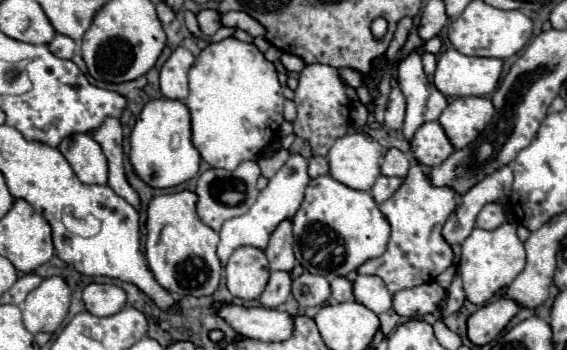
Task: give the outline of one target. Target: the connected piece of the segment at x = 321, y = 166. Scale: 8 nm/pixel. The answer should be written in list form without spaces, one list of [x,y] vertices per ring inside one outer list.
[[[312,156],[310,160],[308,160],[308,174],[312,176],[312,178],[316,178],[316,176],[320,176],[320,174],[326,174],[330,168],[328,168],[328,160],[324,158],[324,156]]]

